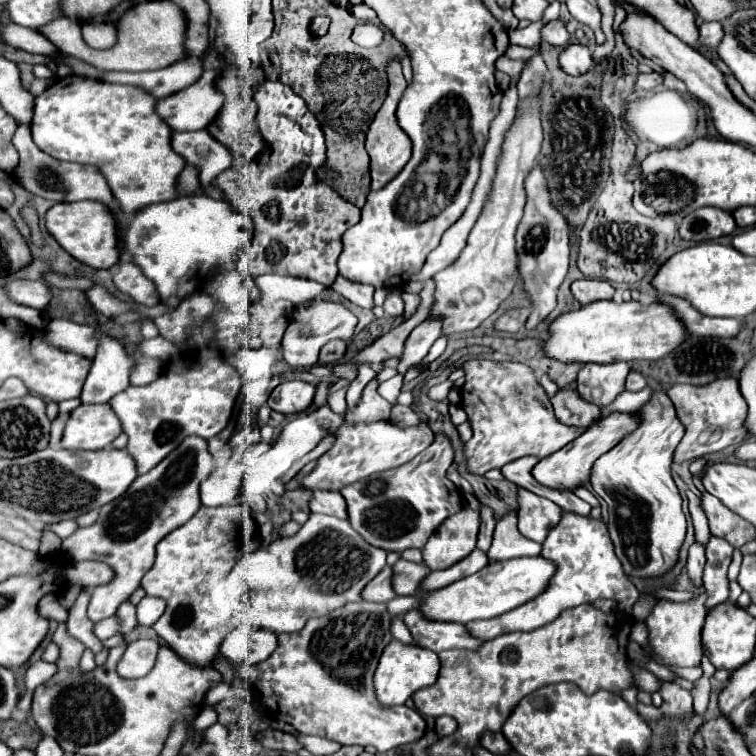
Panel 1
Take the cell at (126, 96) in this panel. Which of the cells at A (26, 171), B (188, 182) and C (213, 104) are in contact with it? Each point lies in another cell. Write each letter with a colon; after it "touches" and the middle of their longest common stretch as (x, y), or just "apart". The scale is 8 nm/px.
A: touches (76, 162)
B: touches (177, 181)
C: touches (162, 118)

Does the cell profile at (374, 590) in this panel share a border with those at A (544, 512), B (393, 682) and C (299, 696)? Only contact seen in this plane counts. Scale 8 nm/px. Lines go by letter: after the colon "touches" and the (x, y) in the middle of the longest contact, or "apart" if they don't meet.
A: apart
B: apart
C: touches (373, 601)

